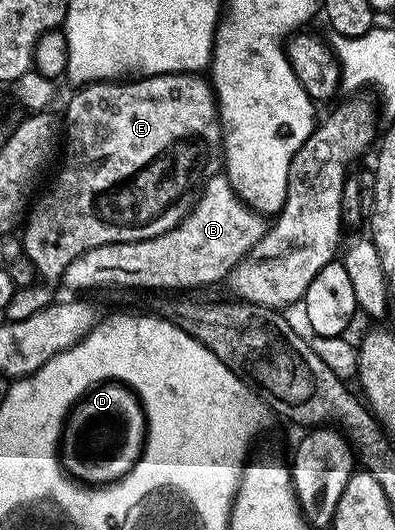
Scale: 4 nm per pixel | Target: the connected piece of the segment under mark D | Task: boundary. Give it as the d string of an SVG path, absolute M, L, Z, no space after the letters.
M97 377L97 381L89 381L89 385L65 405L65 413L61 413L61 421L57 421L57 437L53 437L53 461L57 461L57 453L61 453L61 461L77 473L77 477L65 477L65 481L79 485L85 493L101 493L104 489L117 489L121 481L129 481L129 477L137 473L137 465L149 457L149 441L153 441L153 417L149 417L145 393L141 393L133 381L125 381L125 377Z

